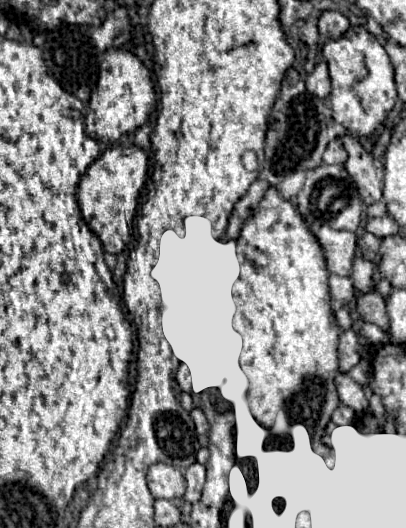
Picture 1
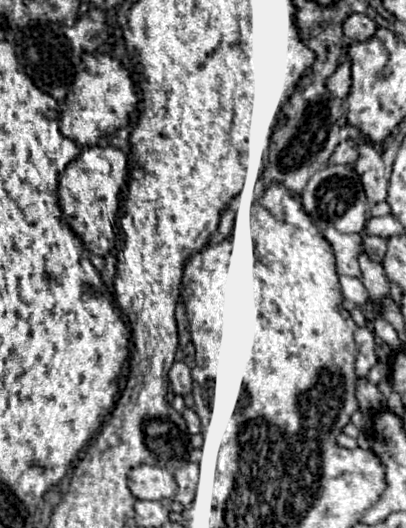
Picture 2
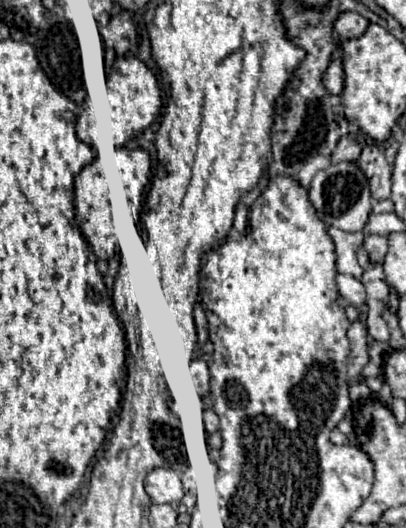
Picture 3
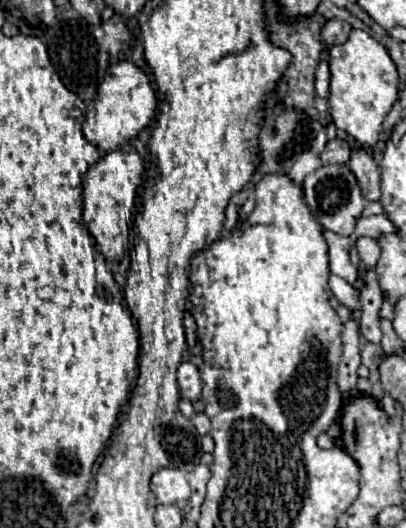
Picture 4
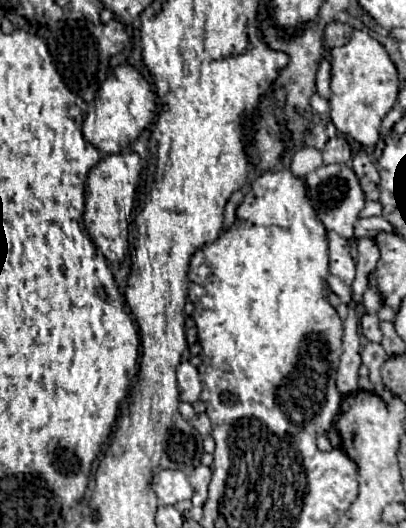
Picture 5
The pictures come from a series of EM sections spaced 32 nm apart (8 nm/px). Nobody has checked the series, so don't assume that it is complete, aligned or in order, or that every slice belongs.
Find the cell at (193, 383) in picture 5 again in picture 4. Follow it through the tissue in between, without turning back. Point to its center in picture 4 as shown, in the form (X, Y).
(189, 377)

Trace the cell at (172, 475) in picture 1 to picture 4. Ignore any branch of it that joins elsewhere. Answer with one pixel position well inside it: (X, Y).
(170, 485)

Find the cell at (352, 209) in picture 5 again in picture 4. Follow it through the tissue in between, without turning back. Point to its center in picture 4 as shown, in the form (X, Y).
(333, 194)

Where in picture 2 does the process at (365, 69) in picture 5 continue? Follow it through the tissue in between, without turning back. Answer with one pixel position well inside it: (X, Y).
(386, 83)

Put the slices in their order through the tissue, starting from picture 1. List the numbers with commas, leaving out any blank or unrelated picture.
1, 2, 3, 4, 5

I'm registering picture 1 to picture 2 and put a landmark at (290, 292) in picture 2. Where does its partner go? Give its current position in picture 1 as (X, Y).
(276, 292)

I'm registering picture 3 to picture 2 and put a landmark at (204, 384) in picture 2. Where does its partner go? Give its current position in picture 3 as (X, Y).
(223, 382)

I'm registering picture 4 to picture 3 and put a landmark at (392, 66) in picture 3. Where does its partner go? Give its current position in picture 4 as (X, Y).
(375, 70)

